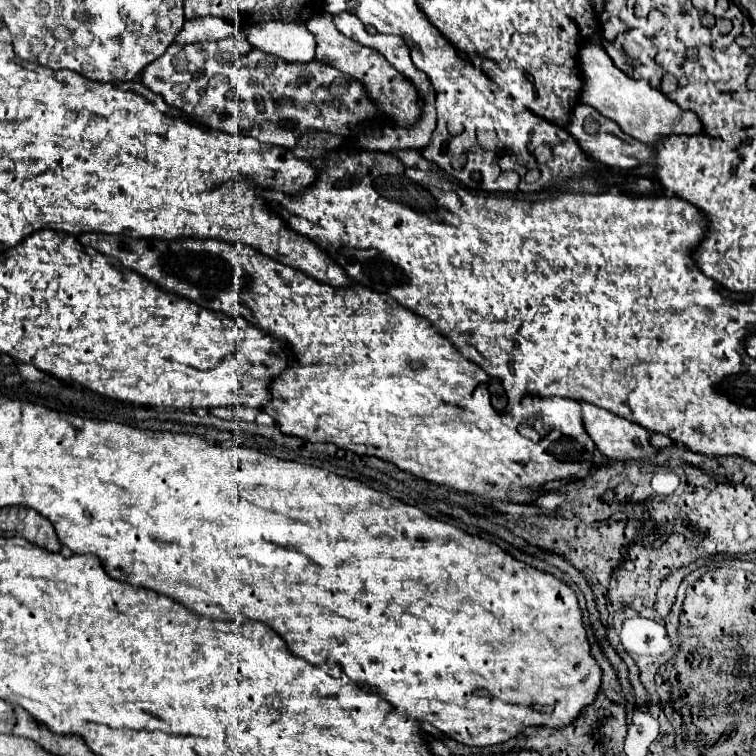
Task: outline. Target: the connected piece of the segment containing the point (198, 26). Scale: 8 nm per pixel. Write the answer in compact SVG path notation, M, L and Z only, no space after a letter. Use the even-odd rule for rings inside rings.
M216 17L192 19L192 21L184 23L184 27L176 35L174 43L188 45L188 43L220 41L220 39L226 39L226 37L232 37L232 35L234 35L234 27L226 19L216 19Z

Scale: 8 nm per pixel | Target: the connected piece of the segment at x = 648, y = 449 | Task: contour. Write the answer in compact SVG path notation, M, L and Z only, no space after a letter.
M580 401L580 405L582 405L586 431L592 435L596 447L612 461L642 461L642 459L654 457L660 451L660 447L650 441L650 433L644 427L630 423L618 415L610 415L608 411L602 411L600 407L594 407L590 403Z

